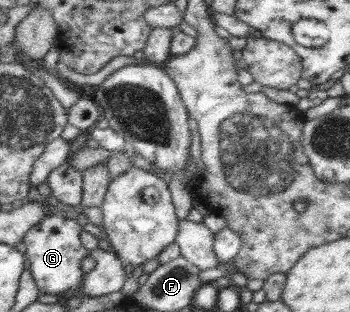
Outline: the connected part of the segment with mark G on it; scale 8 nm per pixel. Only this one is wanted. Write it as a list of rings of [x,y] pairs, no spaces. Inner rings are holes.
[[[49,215],[26,232],[23,242],[25,243],[25,257],[27,268],[30,269],[33,279],[39,288],[39,294],[68,295],[77,294],[77,288],[81,285],[84,272],[81,269],[81,261],[91,256],[91,251],[83,247],[81,243],[81,231],[83,227],[78,220],[69,220]]]

